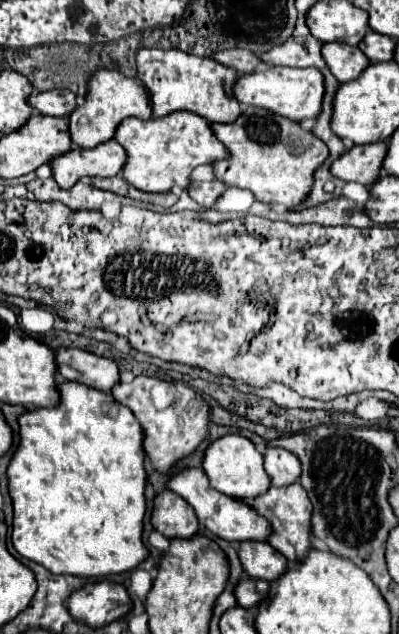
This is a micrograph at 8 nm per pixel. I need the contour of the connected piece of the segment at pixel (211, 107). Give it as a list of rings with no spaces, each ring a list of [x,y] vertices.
[[[137,48],[137,78],[147,86],[151,94],[153,104],[153,116],[165,116],[175,110],[189,110],[199,116],[203,116],[209,122],[233,122],[239,114],[239,102],[233,98],[231,86],[237,78],[237,72],[211,60],[211,58],[199,58],[193,54],[183,54],[181,50],[161,50],[161,48]]]

